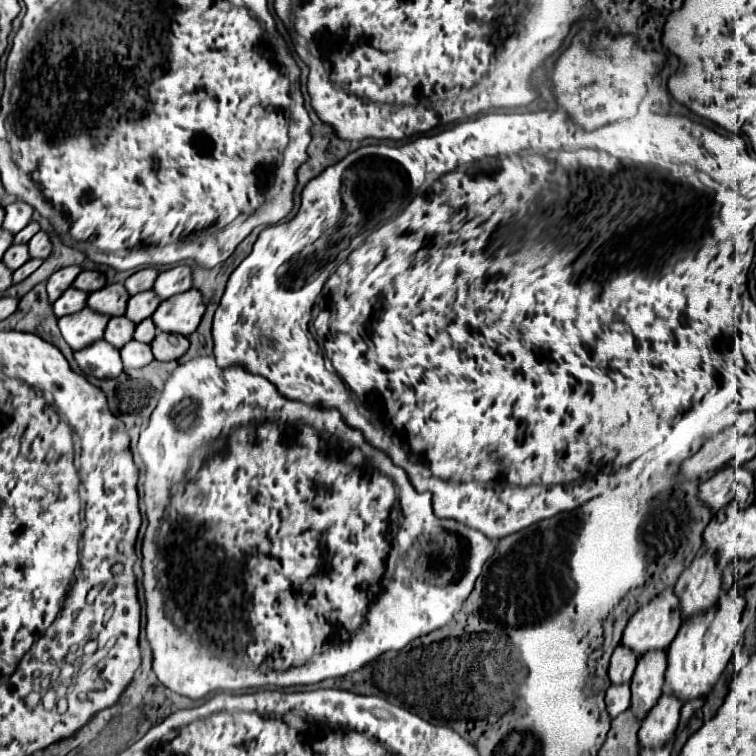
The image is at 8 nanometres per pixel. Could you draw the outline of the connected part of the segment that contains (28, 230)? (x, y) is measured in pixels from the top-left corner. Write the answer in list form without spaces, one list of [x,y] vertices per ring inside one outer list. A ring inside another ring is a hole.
[[[30,221],[20,233],[14,235],[14,245],[20,245],[20,243],[28,243],[36,233],[40,231],[40,225],[36,221]]]

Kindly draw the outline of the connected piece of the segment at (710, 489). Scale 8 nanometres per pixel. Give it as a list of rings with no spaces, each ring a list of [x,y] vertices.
[[[742,467],[722,469],[722,471],[718,471],[716,475],[712,475],[708,481],[704,481],[700,485],[698,499],[704,503],[704,507],[708,507],[716,513],[720,507],[726,507],[726,503],[730,501],[730,489],[732,489],[734,481],[750,483],[752,473],[744,471]]]

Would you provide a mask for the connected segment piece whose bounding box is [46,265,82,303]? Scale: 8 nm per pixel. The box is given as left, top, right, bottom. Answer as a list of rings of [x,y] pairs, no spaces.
[[[72,265],[72,267],[64,267],[64,269],[56,271],[56,273],[48,279],[46,287],[48,287],[48,297],[50,297],[52,303],[74,283],[74,279],[78,277],[80,271],[82,271],[82,269],[80,269],[78,265]]]

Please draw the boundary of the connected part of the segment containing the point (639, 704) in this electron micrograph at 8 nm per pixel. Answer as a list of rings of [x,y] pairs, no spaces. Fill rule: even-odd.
[[[652,651],[638,659],[638,667],[632,677],[632,705],[634,717],[638,721],[658,703],[664,687],[664,671],[666,671],[666,651]]]

